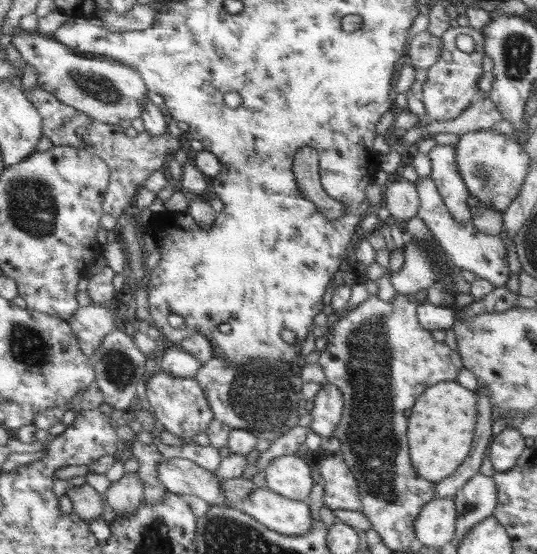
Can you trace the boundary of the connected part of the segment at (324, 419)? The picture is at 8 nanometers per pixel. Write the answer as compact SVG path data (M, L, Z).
M332 383L321 386L313 399L312 420L309 426L318 436L330 438L339 425L344 410L343 394Z

